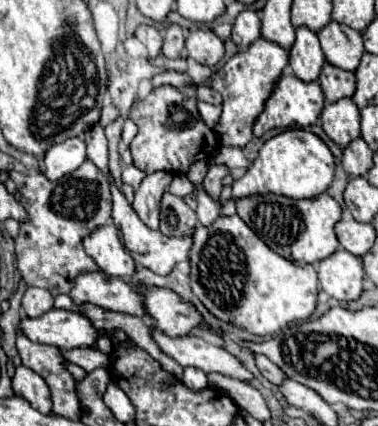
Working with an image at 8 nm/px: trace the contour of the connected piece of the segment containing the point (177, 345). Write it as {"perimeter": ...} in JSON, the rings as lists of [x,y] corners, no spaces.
{"perimeter":[[[150,329],[152,339],[158,343],[162,353],[176,359],[182,367],[198,367],[204,373],[222,373],[240,381],[252,381],[252,373],[224,347],[210,345],[204,339],[182,335],[182,337],[168,337],[158,329]]]}

